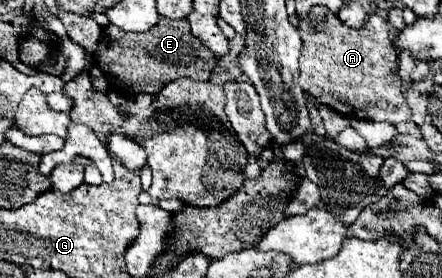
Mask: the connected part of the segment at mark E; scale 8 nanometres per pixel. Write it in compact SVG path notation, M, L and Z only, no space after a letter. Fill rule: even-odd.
M160 16L158 26L140 34L140 44L134 48L124 46L120 40L106 42L102 40L96 58L102 62L106 60L104 68L100 68L110 84L110 90L132 98L132 94L148 92L156 94L162 90L164 84L178 80L178 78L192 78L192 80L208 80L218 58L190 32L190 24L186 20L168 20Z

